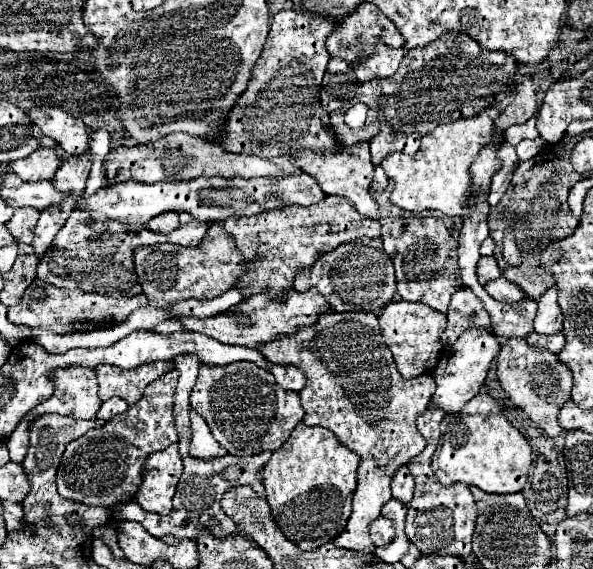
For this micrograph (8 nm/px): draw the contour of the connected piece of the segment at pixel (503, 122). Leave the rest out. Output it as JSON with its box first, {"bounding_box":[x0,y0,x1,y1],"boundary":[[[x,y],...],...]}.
{"bounding_box":[497,75,537,131],"boundary":[[[525,75],[523,81],[517,85],[517,93],[513,103],[497,117],[497,127],[505,131],[509,125],[515,123],[525,123],[531,119],[537,111],[537,101],[535,101],[535,87],[531,81],[531,75]]]}

